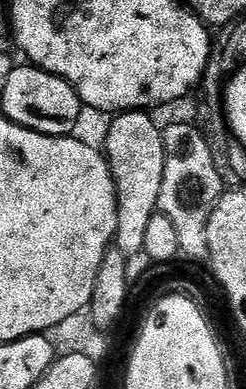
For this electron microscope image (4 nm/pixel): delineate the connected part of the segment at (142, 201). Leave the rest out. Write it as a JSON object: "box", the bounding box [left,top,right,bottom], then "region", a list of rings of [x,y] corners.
{"box":[105,110,166,257],"region":[[[146,110],[124,111],[116,114],[107,127],[105,158],[111,166],[117,203],[117,229],[114,246],[128,257],[138,256],[145,245],[149,220],[159,211],[161,185],[165,176],[166,149],[163,131],[153,125]]]}

